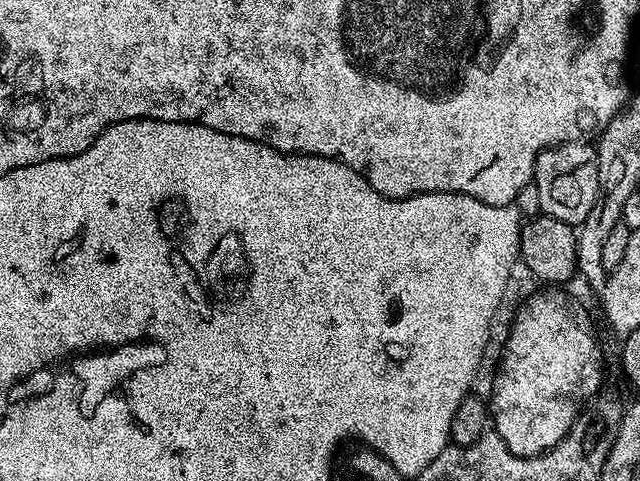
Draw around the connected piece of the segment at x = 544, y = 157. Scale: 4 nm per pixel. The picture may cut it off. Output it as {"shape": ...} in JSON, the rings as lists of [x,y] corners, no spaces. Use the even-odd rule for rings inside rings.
{"shape":[[[588,141],[562,142],[559,146],[551,146],[541,151],[533,163],[532,185],[537,186],[537,202],[544,213],[555,220],[563,220],[570,224],[579,224],[587,220],[587,212],[591,212],[591,204],[595,204],[599,192],[599,164],[597,152]]]}

